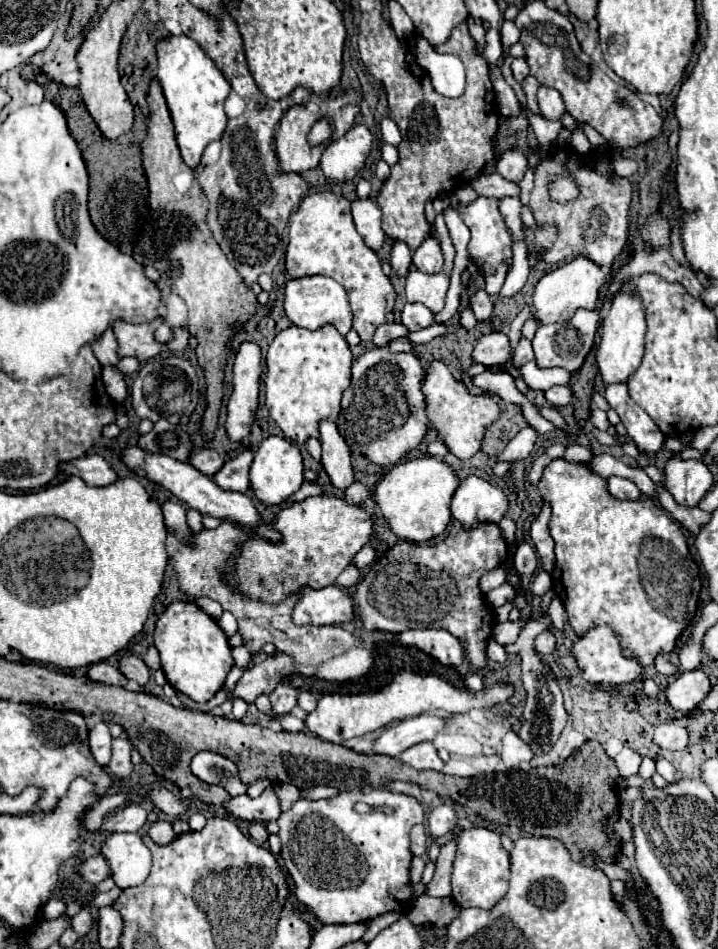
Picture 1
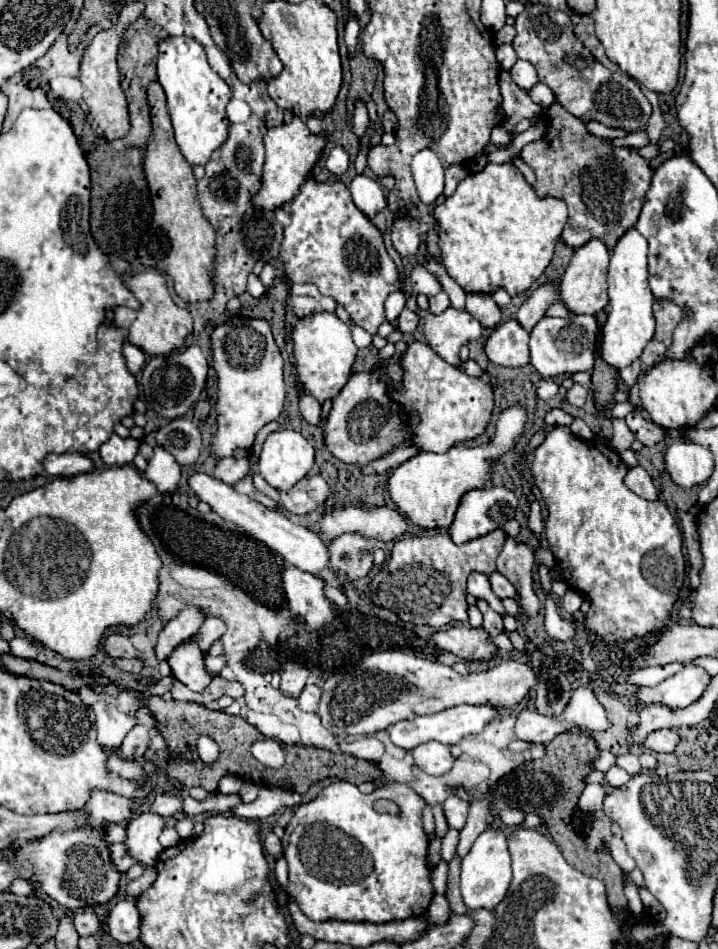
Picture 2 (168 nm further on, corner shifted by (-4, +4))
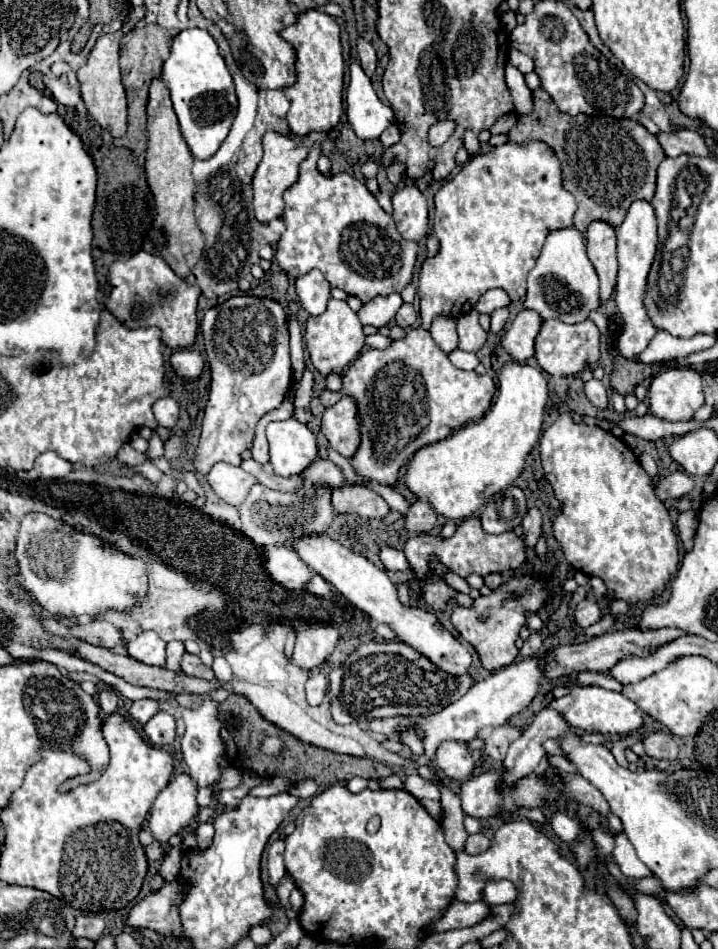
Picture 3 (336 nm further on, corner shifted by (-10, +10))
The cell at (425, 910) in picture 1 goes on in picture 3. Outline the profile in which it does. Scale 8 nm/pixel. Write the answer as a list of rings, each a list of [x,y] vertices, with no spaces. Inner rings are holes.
[[[473,834],[473,836],[469,836],[469,840],[467,840],[467,852],[469,852],[469,854],[481,854],[481,852],[485,852],[489,846],[491,846],[491,840],[489,840],[487,836],[483,836],[483,834]]]

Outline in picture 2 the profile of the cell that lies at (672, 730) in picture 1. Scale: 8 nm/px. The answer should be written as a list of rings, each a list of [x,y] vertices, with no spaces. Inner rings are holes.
[[[655,730],[645,738],[645,746],[655,752],[673,752],[679,744],[681,736],[677,730]]]

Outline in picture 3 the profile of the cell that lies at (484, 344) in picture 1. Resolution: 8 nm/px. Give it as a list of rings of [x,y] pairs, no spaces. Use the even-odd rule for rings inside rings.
[[[521,310],[509,330],[503,334],[503,348],[513,356],[517,362],[525,362],[535,354],[535,338],[541,330],[543,318],[535,310]]]

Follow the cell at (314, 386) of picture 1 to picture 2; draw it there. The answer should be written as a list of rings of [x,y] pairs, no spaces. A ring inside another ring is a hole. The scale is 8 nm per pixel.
[[[331,312],[311,314],[297,320],[297,324],[291,330],[291,342],[293,342],[293,356],[295,356],[293,376],[299,394],[311,394],[317,398],[319,404],[323,404],[329,398],[335,398],[339,390],[345,386],[345,382],[349,380],[357,356],[357,346],[351,338],[349,326],[343,324],[337,318],[337,314]]]

